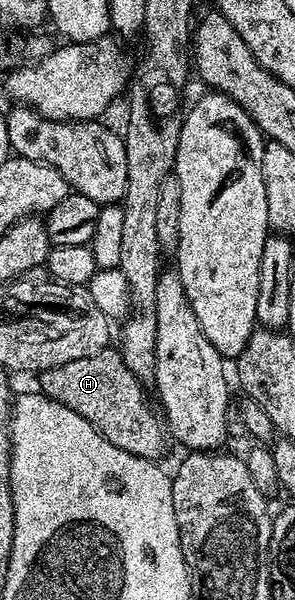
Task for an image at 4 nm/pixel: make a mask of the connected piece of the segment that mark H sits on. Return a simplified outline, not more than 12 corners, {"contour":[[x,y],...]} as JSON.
{"contour":[[116,347],[40,373],[42,396],[157,462],[167,425]]}

